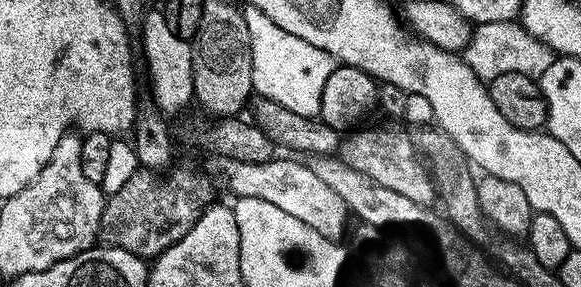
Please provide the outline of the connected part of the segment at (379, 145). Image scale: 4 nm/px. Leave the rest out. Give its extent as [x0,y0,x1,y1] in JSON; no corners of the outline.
[339,124,438,205]

